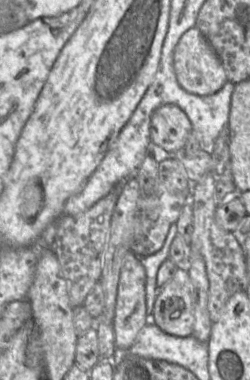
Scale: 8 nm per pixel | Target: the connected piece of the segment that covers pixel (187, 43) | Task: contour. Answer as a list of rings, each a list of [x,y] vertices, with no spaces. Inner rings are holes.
[[[196,27],[186,31],[178,41],[173,66],[180,87],[194,95],[215,94],[228,81],[219,57]]]

